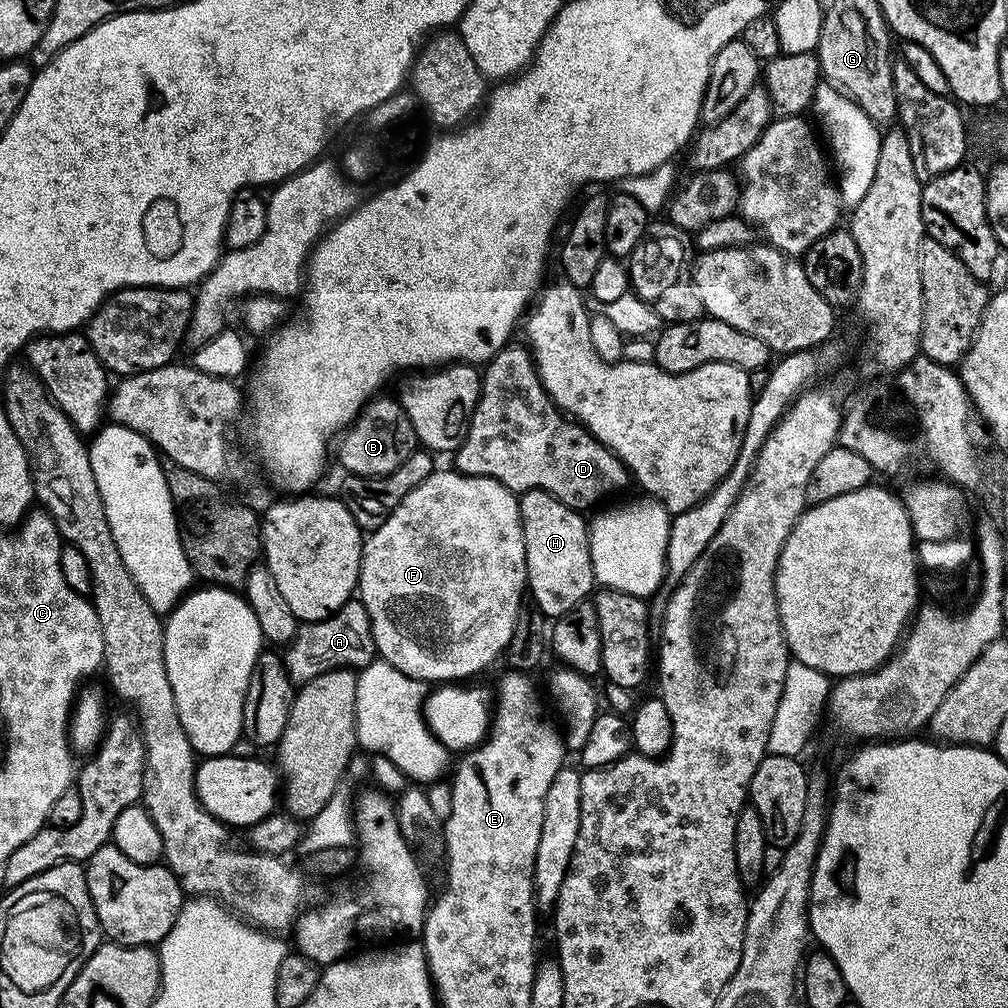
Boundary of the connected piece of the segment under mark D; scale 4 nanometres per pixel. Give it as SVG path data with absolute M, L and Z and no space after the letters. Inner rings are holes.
M512 347L497 352L483 369L480 402L466 438L454 453L455 471L463 476L494 478L517 494L540 488L571 508L595 509L603 496L630 484L628 469L591 432L572 422L540 440L540 424L532 420L536 416L536 388L538 392L536 361L527 347Z

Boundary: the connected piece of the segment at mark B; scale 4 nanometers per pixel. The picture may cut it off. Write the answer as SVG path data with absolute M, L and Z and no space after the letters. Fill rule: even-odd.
M380 394L369 400L360 411L360 415L344 429L339 437L340 449L337 452L335 449L334 456L335 459L336 456L340 459L345 473L354 476L385 476L398 470L398 466L402 466L402 462L406 462L410 454L418 451L414 426L406 410L399 399L392 397L391 400L384 395Z

